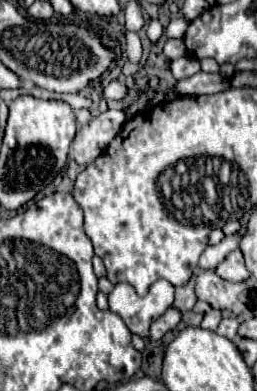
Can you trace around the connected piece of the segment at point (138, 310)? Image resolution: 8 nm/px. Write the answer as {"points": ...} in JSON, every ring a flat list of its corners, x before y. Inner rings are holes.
{"points":[[156,281,148,295,140,297,130,283,114,285,108,295,110,311,118,313,132,333,148,337,150,323,174,303,174,287,168,281]]}

